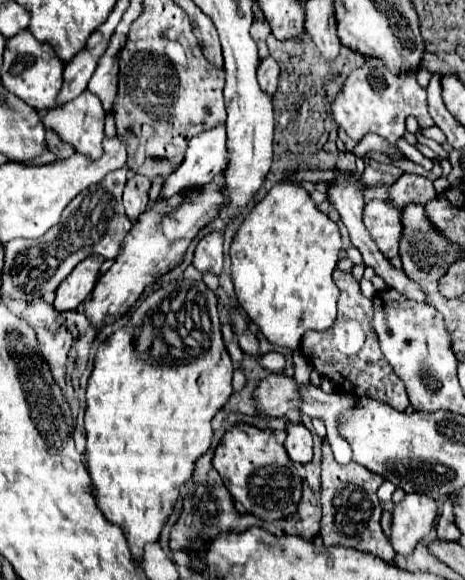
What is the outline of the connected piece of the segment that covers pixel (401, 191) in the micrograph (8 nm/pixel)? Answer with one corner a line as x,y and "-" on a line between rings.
401,175
393,187
387,191
389,201
397,207
403,209
407,203
421,203
425,205
429,199
433,199
437,193
433,189
433,181
419,177
419,175

